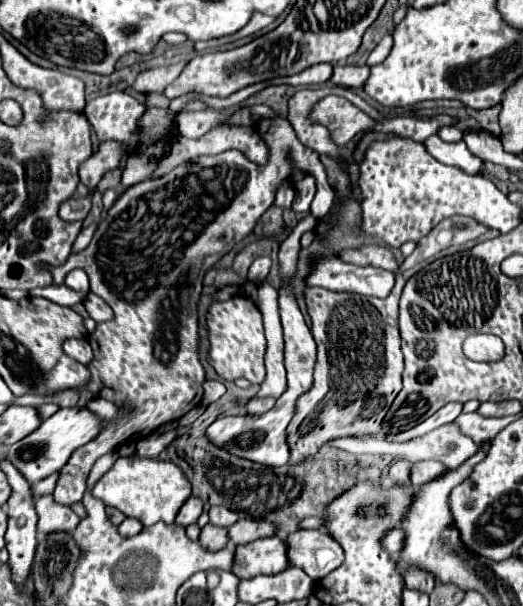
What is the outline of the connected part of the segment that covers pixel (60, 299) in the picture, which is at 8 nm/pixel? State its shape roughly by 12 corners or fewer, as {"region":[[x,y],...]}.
{"region":[[50,285],[30,293],[72,307],[86,297],[66,285]]}

